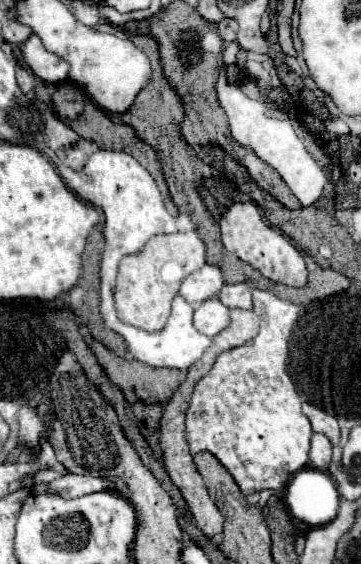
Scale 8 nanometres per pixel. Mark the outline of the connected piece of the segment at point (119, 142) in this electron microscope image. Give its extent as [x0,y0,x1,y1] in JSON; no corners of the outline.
[69,101,179,215]

